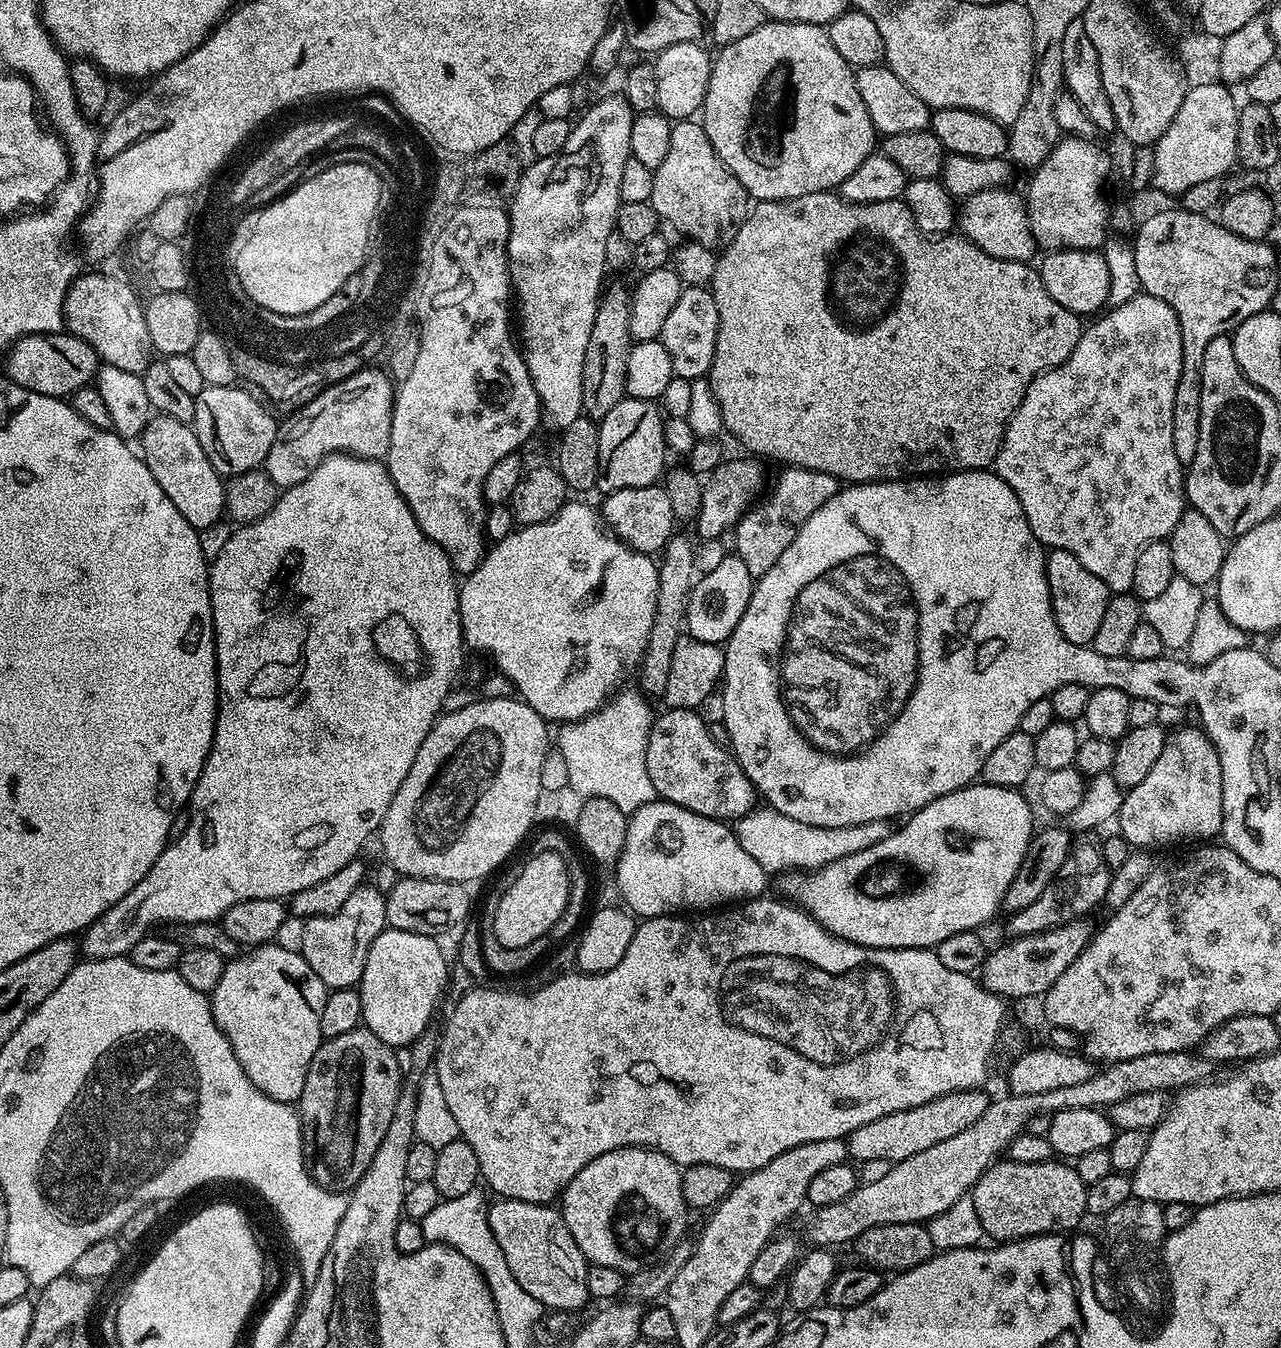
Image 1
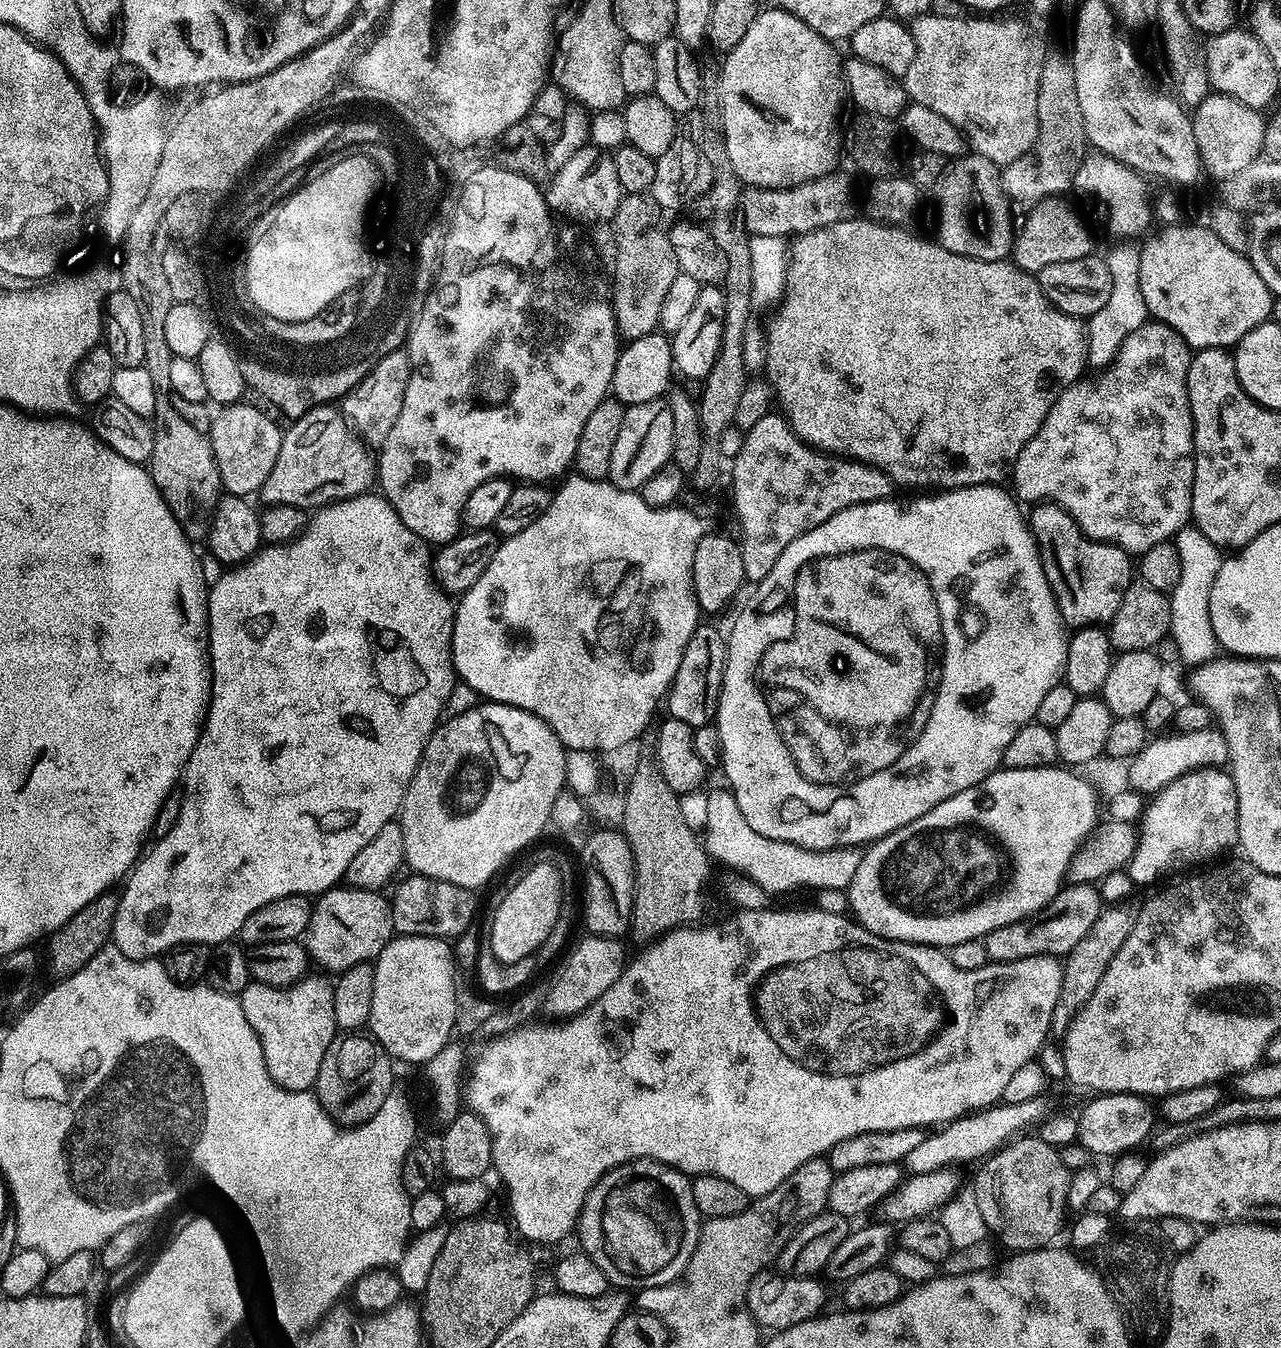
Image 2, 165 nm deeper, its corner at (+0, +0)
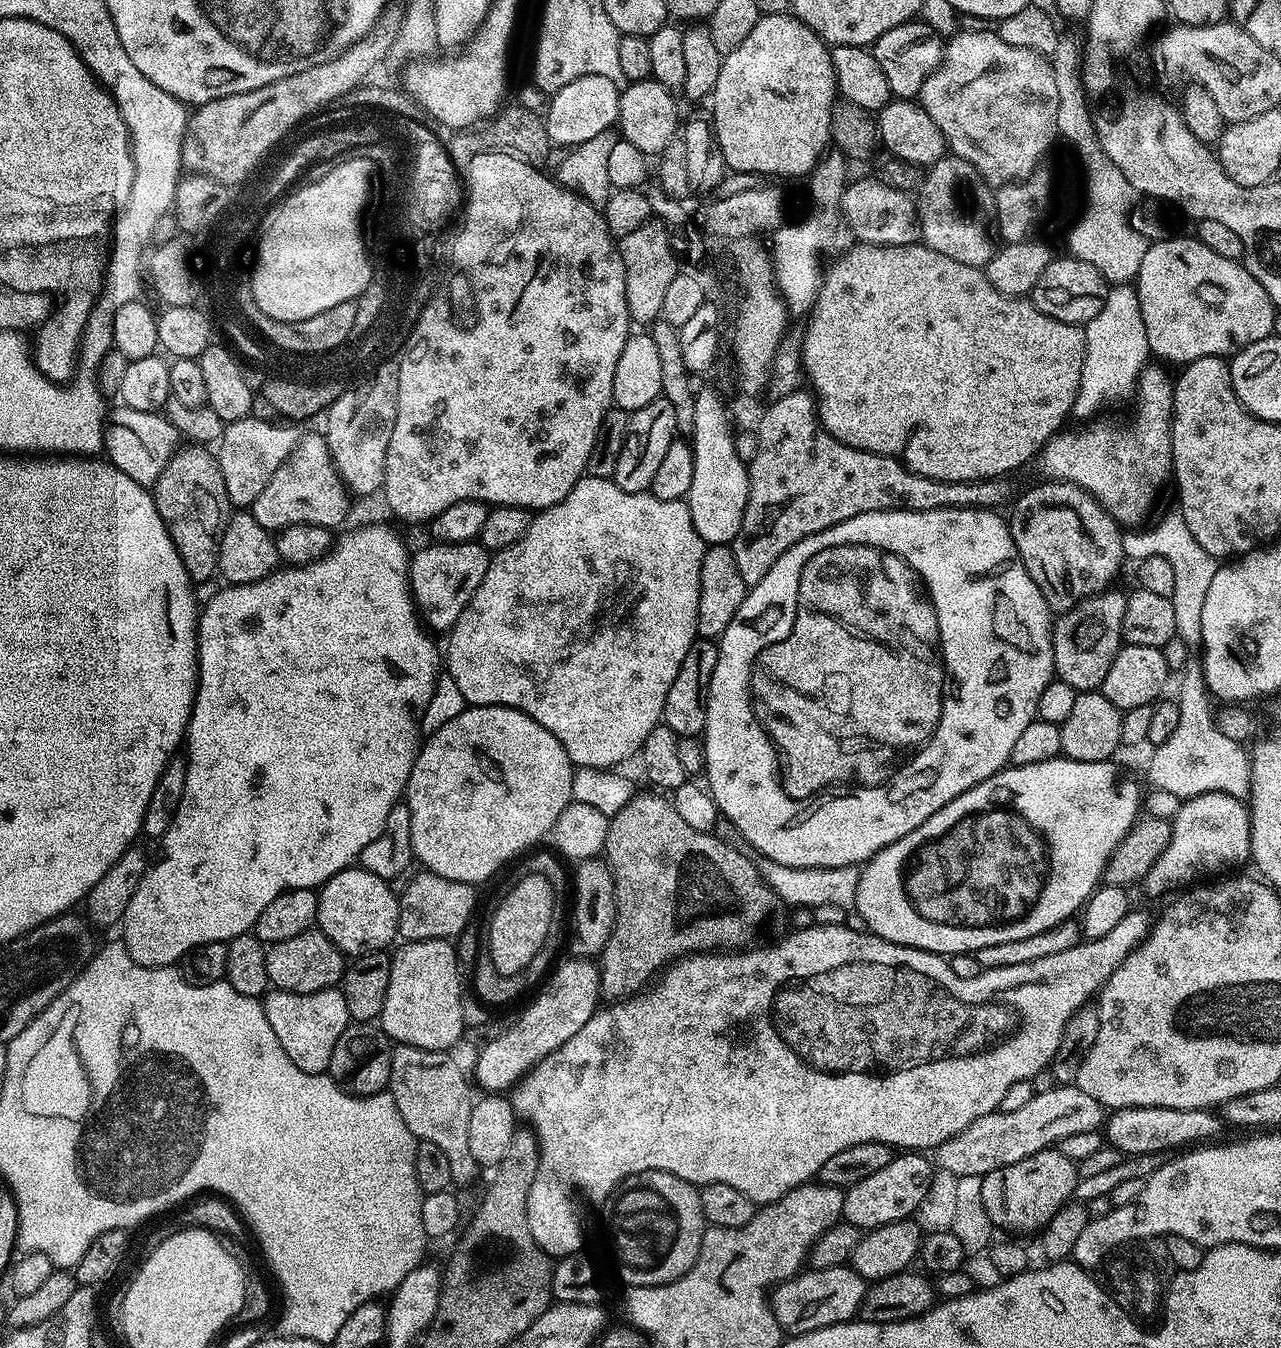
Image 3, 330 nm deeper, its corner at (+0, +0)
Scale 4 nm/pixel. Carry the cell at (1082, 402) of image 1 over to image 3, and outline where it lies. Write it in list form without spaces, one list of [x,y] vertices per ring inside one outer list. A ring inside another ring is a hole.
[[[1145,367],[1134,393],[1136,417],[1132,432],[1068,432],[1061,430],[1044,445],[1042,461],[1053,480],[1066,480],[1087,490],[1117,522],[1134,522],[1148,512],[1149,493],[1156,480],[1172,472],[1172,390],[1173,381],[1158,368]]]

